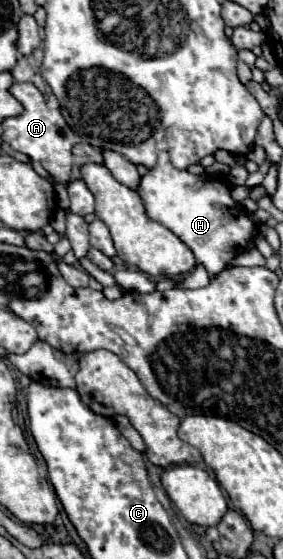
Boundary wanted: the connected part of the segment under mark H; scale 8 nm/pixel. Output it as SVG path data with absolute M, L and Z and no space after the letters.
M161 152L157 166L141 178L139 196L145 204L147 216L169 228L213 278L231 258L249 248L251 236L257 232L257 224L229 196L229 190L231 184L227 178L215 178L207 174L193 176L187 170L177 170L173 164L169 164L167 152Z

